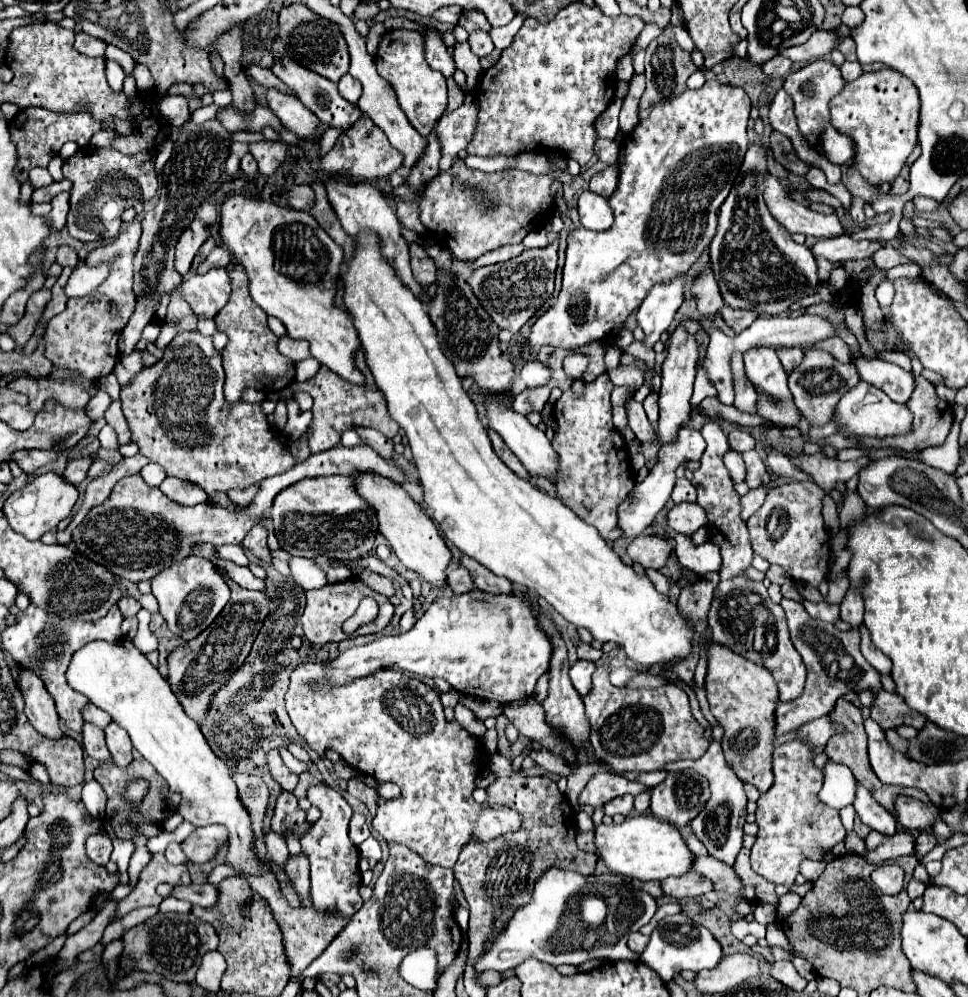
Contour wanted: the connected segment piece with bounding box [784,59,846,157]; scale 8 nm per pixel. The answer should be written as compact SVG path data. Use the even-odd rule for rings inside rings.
M818 59L814 63L810 63L808 67L790 73L784 79L784 91L792 97L794 101L794 113L796 113L796 121L798 121L798 129L804 135L804 139L808 141L808 145L812 149L816 149L822 157L824 151L820 147L820 131L824 129L824 125L830 123L830 99L836 97L842 89L844 89L846 81L840 75L840 69L824 59Z

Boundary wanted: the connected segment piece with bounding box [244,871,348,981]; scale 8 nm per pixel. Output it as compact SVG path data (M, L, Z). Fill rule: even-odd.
M266 871L262 875L244 875L248 881L250 881L250 887L266 899L266 903L270 905L272 913L274 913L274 919L278 921L280 929L282 929L282 937L284 937L284 953L286 953L286 959L288 959L288 965L290 965L290 977L292 981L298 981L304 967L308 967L318 955L322 955L322 951L330 945L330 941L344 929L344 925L348 923L346 919L338 917L338 915L332 915L332 913L318 913L316 909L308 907L308 911L300 911L300 909L294 909L288 905L288 901L284 899L280 887L278 887L278 881L276 881L276 875Z

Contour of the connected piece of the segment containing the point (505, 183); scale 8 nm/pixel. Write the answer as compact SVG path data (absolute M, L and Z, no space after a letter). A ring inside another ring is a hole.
M456 159L448 171L440 171L438 177L420 189L414 203L420 211L422 225L436 235L444 235L444 243L450 245L450 251L458 259L476 261L486 251L508 243L520 243L528 231L548 221L548 215L552 213L550 183L550 175L532 175L526 171L484 173L468 169L462 159ZM468 183L486 189L486 193L490 193L488 197L496 201L494 207L476 205L464 189Z

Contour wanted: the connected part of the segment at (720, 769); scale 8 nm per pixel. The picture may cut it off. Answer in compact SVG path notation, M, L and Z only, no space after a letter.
M712 741L708 751L696 759L696 761L676 761L668 763L664 767L666 771L684 771L684 769L694 769L700 775L704 775L710 783L710 801L702 809L702 813L690 823L694 835L706 845L708 853L714 855L716 859L724 861L726 865L734 865L738 851L742 849L742 825L746 821L746 795L744 795L744 783L736 777L736 773L726 765L722 747L718 741Z

